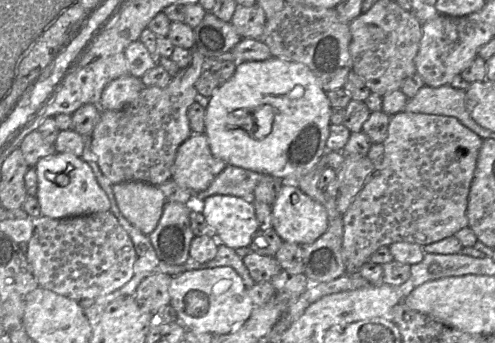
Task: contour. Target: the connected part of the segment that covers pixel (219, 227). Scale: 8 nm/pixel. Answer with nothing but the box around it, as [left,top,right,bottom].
[201,195,259,249]

